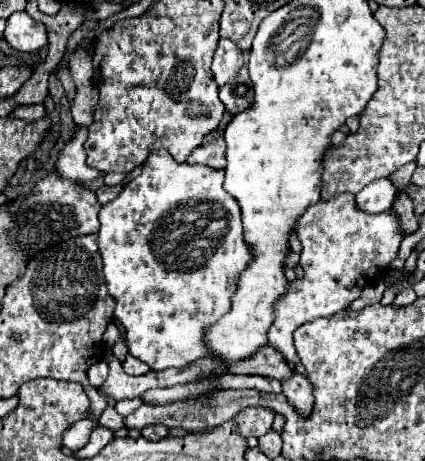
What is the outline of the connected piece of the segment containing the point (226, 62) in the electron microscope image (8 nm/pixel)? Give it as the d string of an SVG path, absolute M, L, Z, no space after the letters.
M221 37L215 49L215 57L213 57L213 75L215 75L217 85L223 85L235 79L241 65L243 65L241 49L233 41Z

